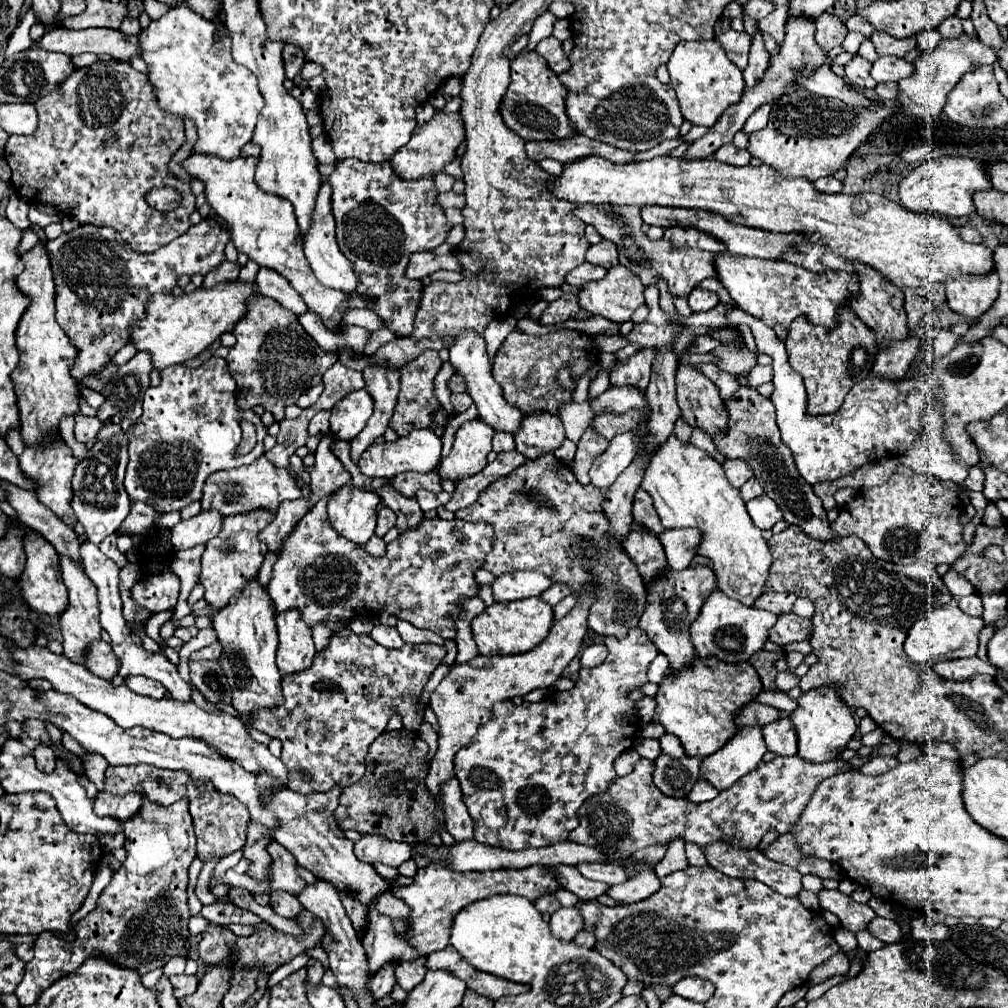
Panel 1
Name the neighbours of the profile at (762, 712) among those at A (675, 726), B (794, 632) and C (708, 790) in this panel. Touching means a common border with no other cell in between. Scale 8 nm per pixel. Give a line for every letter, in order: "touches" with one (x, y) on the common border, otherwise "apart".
A: touches (738, 711)
B: apart
C: apart

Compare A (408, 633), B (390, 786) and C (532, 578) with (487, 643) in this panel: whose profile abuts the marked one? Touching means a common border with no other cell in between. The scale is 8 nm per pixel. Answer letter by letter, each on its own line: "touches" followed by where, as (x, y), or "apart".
A: apart
B: apart
C: touches (516, 599)

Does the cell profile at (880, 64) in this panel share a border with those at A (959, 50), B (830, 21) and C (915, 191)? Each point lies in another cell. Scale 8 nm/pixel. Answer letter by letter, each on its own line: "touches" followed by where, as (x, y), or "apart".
A: touches (908, 75)
B: apart
C: apart

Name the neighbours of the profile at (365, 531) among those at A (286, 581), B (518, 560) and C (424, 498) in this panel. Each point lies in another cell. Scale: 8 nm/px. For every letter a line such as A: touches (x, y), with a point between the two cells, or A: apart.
A: touches (335, 529)
B: apart
C: apart

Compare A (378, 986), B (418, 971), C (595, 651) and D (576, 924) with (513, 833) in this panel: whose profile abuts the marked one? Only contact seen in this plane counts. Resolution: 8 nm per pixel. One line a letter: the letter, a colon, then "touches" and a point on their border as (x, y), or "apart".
A: apart
B: apart
C: touches (602, 662)
D: apart

